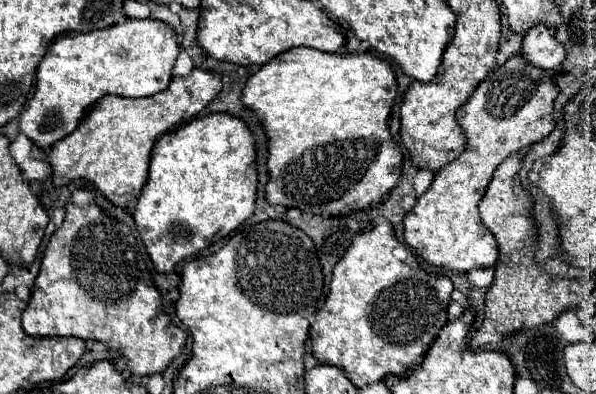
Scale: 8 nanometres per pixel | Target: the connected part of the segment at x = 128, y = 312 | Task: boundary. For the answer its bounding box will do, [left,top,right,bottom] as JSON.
[22,190,186,378]

